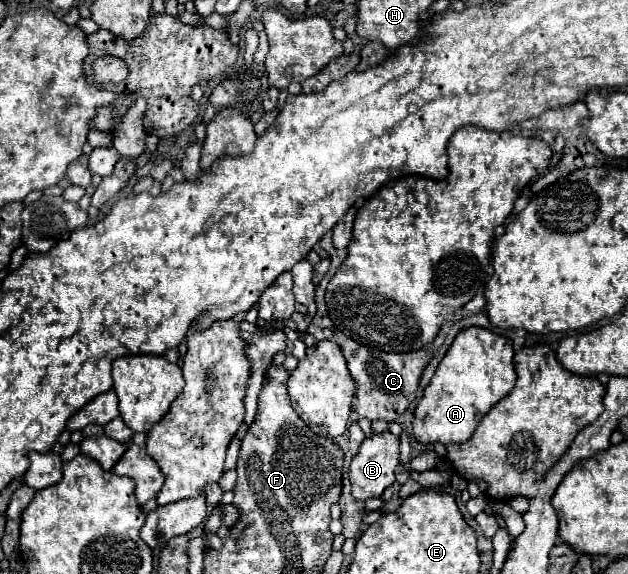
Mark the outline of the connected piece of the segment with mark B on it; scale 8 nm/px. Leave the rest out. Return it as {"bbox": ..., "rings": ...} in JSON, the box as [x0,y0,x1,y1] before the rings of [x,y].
{"bbox":[349,432,399,500],"rings":[[[391,432],[373,434],[363,440],[361,452],[351,460],[349,466],[349,480],[351,480],[351,496],[355,500],[367,500],[367,498],[379,498],[385,488],[389,488],[395,482],[395,468],[399,466],[399,438]]]}

